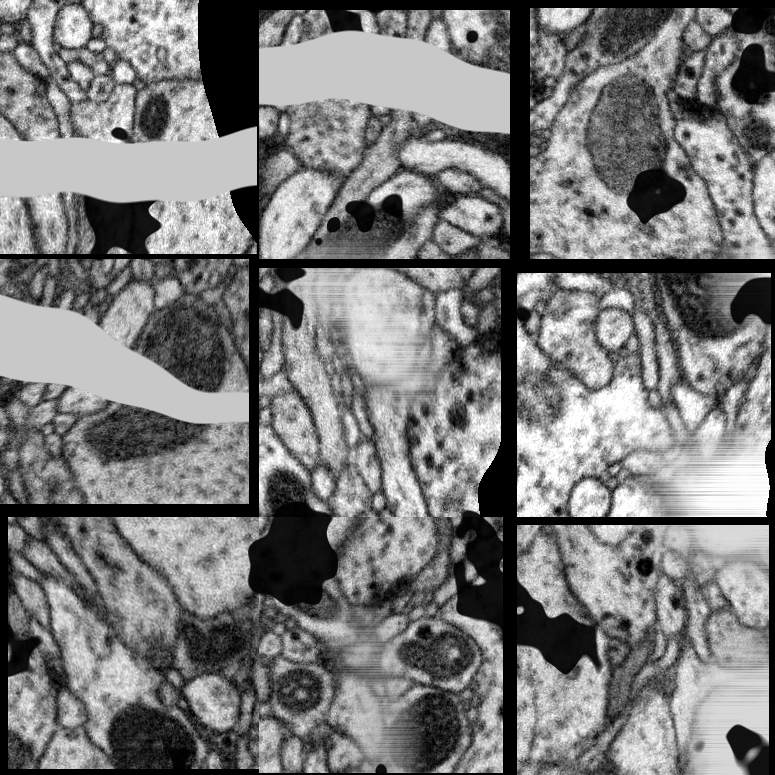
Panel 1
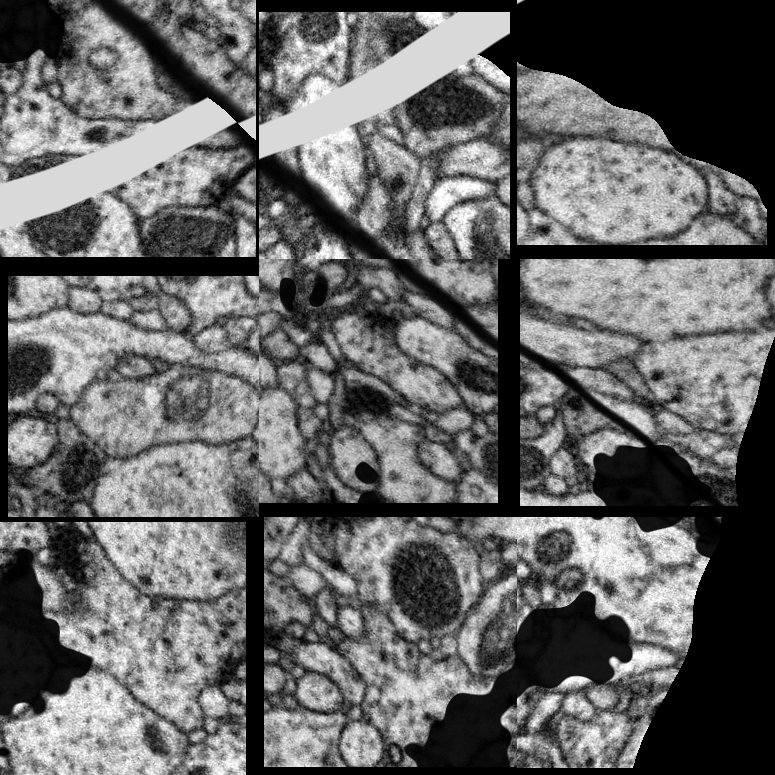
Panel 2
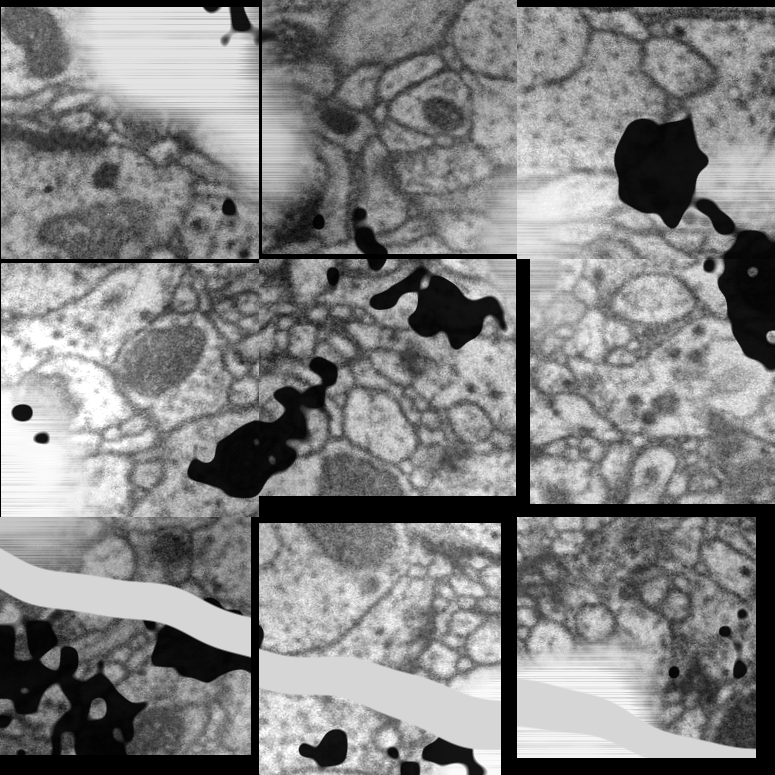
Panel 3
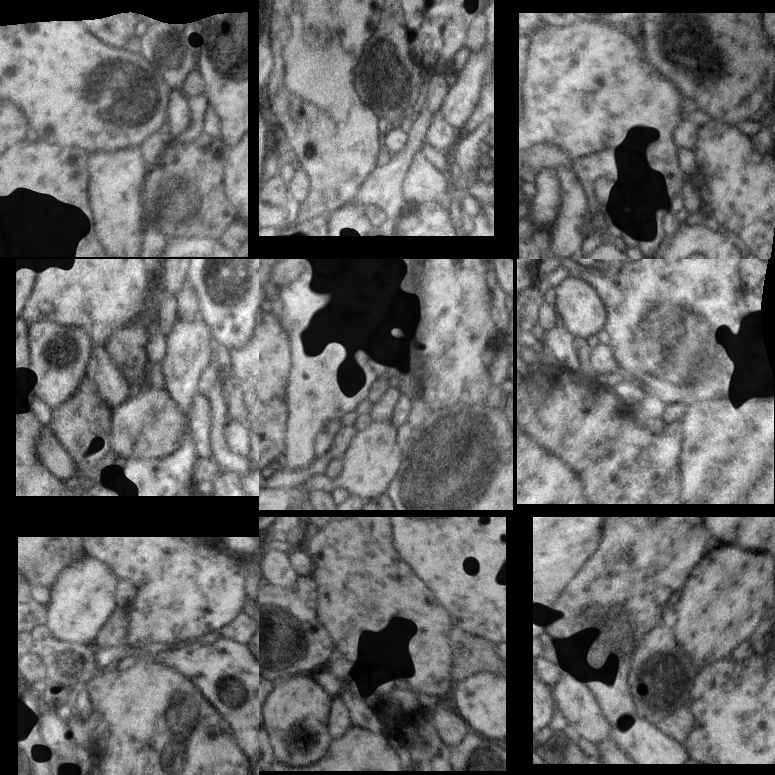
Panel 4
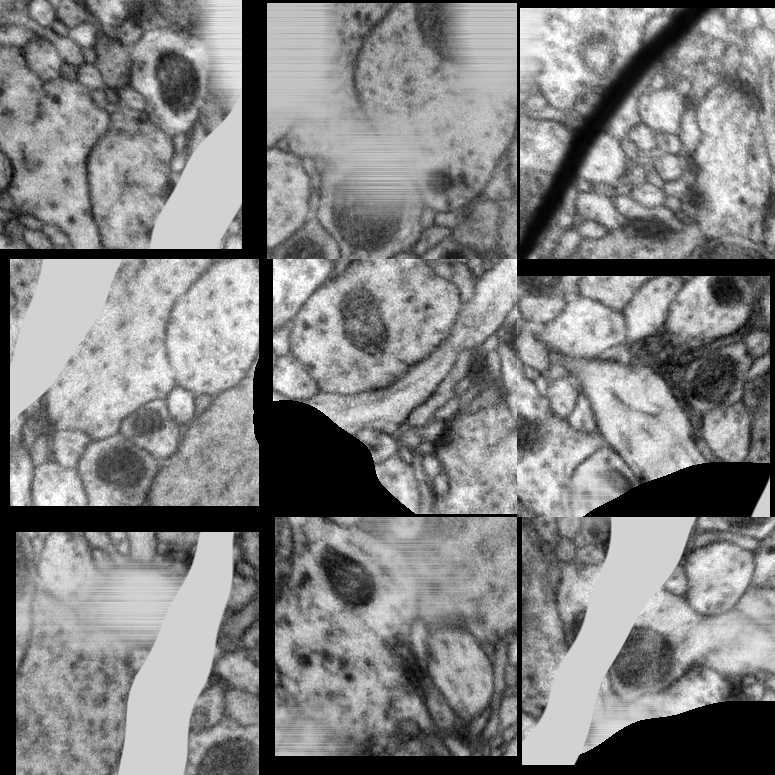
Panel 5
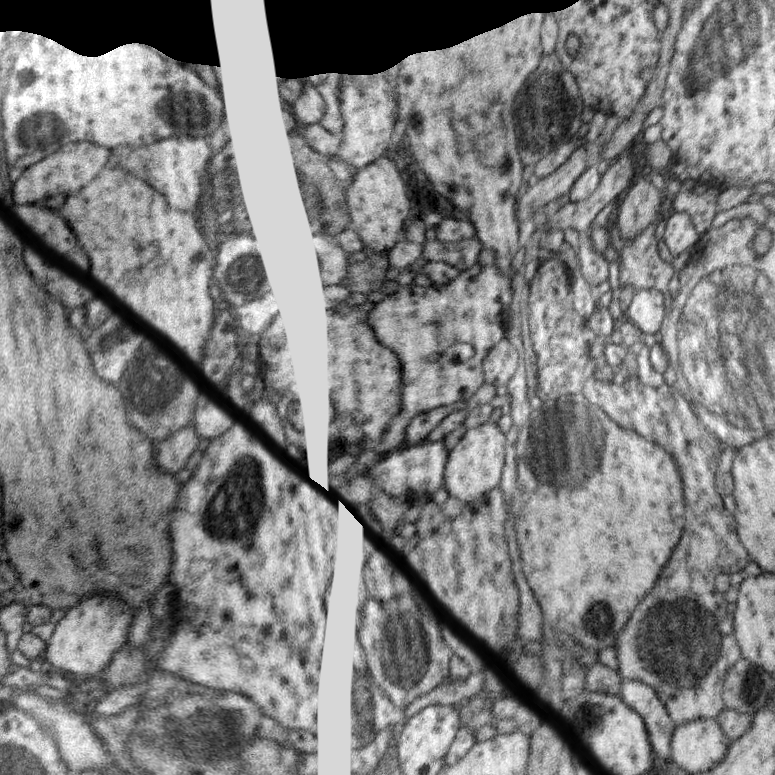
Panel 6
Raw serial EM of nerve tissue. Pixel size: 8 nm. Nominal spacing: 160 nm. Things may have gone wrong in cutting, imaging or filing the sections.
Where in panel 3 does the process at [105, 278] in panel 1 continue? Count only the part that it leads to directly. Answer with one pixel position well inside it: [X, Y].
[470, 426]

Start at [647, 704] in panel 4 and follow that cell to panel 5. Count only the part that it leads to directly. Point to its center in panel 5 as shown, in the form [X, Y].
[307, 257]

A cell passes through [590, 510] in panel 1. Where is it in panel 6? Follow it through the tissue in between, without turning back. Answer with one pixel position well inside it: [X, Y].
[677, 230]

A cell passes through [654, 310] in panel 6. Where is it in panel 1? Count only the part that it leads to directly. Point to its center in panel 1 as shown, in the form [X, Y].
[73, 25]

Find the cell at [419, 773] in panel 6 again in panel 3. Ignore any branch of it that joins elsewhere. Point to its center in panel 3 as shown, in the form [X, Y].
[66, 396]

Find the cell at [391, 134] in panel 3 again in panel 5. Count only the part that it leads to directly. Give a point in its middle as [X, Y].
[69, 444]

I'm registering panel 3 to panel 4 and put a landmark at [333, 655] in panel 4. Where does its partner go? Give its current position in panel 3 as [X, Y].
[144, 429]

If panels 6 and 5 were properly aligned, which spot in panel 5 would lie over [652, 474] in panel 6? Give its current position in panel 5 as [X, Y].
[369, 48]

